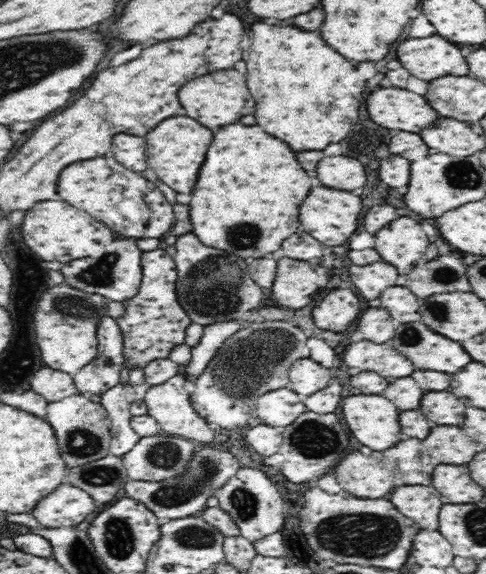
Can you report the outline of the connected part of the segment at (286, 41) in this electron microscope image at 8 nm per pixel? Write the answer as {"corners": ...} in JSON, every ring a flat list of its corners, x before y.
{"corners":[[256,23,252,29,252,45,248,51,248,87,254,99,258,101,256,121,274,137,286,141,294,151,320,151,330,143,342,141,350,129,358,123,358,107,362,103,362,93,366,89,366,81,358,75,352,61,340,57,318,31,304,31,294,25,266,25]]}

